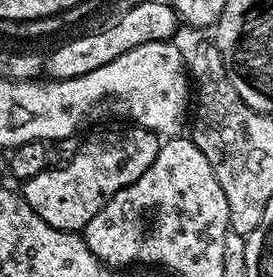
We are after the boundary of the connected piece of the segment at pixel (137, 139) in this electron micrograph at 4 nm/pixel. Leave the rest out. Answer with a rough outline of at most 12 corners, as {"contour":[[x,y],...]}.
{"contour":[[141,125],[83,140],[76,159],[21,182],[57,229],[86,224],[156,159]]}

